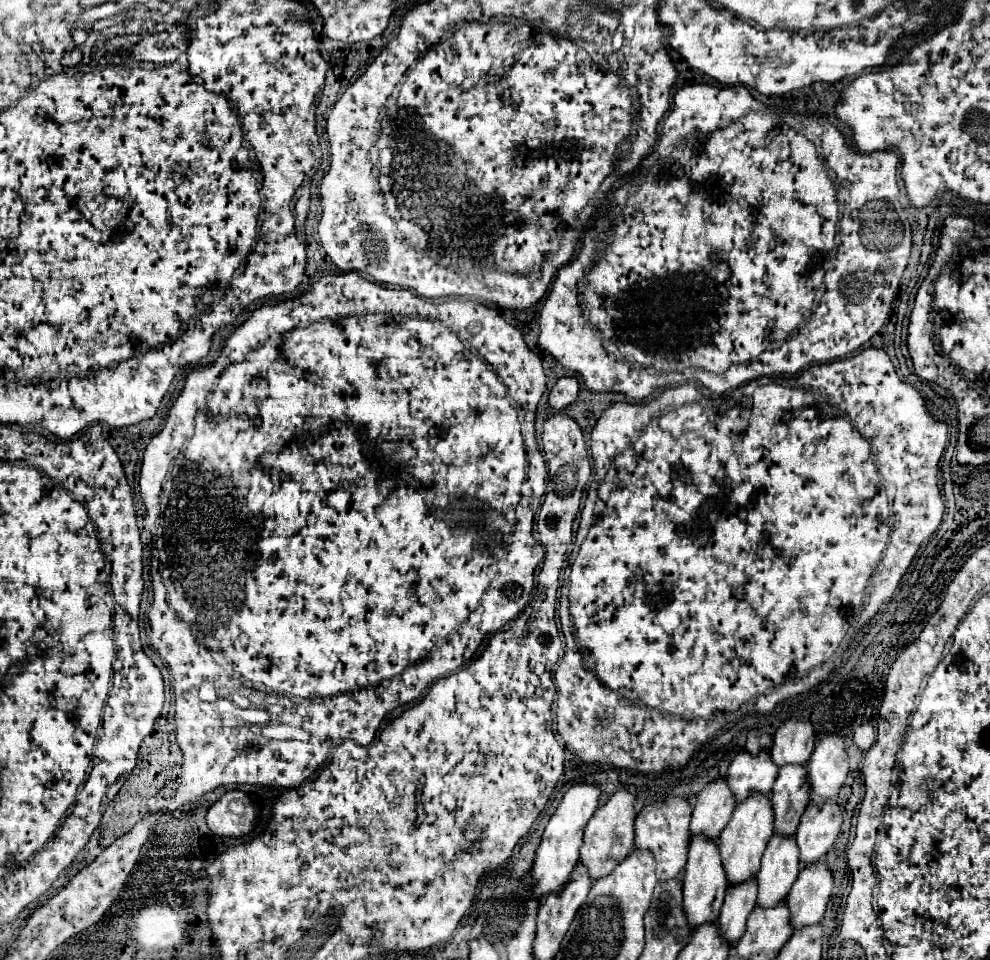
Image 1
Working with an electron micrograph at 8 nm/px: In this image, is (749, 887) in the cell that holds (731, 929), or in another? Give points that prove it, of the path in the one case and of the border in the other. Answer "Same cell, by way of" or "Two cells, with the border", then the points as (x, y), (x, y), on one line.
Same cell, by way of (737, 911)

